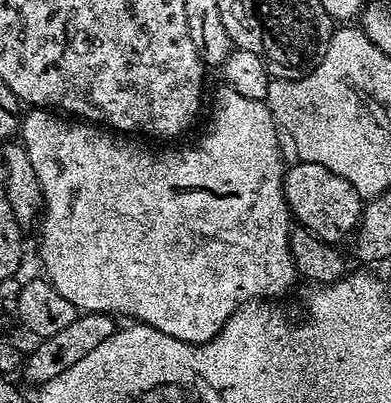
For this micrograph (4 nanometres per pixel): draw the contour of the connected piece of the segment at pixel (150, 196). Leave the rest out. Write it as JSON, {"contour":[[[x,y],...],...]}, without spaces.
{"contour":[[[228,87],[221,89],[218,101],[214,104],[214,117],[210,129],[199,138],[198,144],[191,148],[170,148],[167,152],[157,152],[146,144],[137,144],[137,139],[115,134],[93,122],[83,122],[78,118],[67,118],[54,110],[34,108],[23,115],[20,125],[20,143],[28,150],[36,178],[40,178],[44,211],[40,216],[42,237],[38,240],[38,252],[42,255],[42,268],[45,279],[49,280],[72,306],[83,313],[104,312],[121,318],[131,316],[131,321],[147,324],[180,342],[207,344],[220,334],[228,318],[243,304],[261,301],[263,298],[282,296],[296,281],[294,259],[290,253],[290,233],[292,213],[284,198],[284,163],[282,164],[282,144],[278,141],[280,129],[274,123],[274,116],[265,100],[244,98],[236,90]]]}

